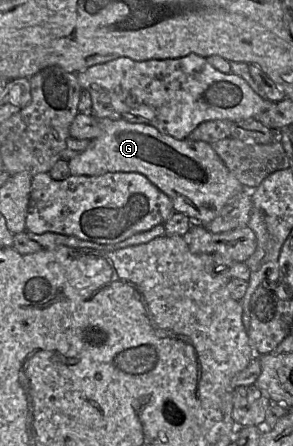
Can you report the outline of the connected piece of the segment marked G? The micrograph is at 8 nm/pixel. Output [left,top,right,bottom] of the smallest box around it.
[68,119,245,226]

